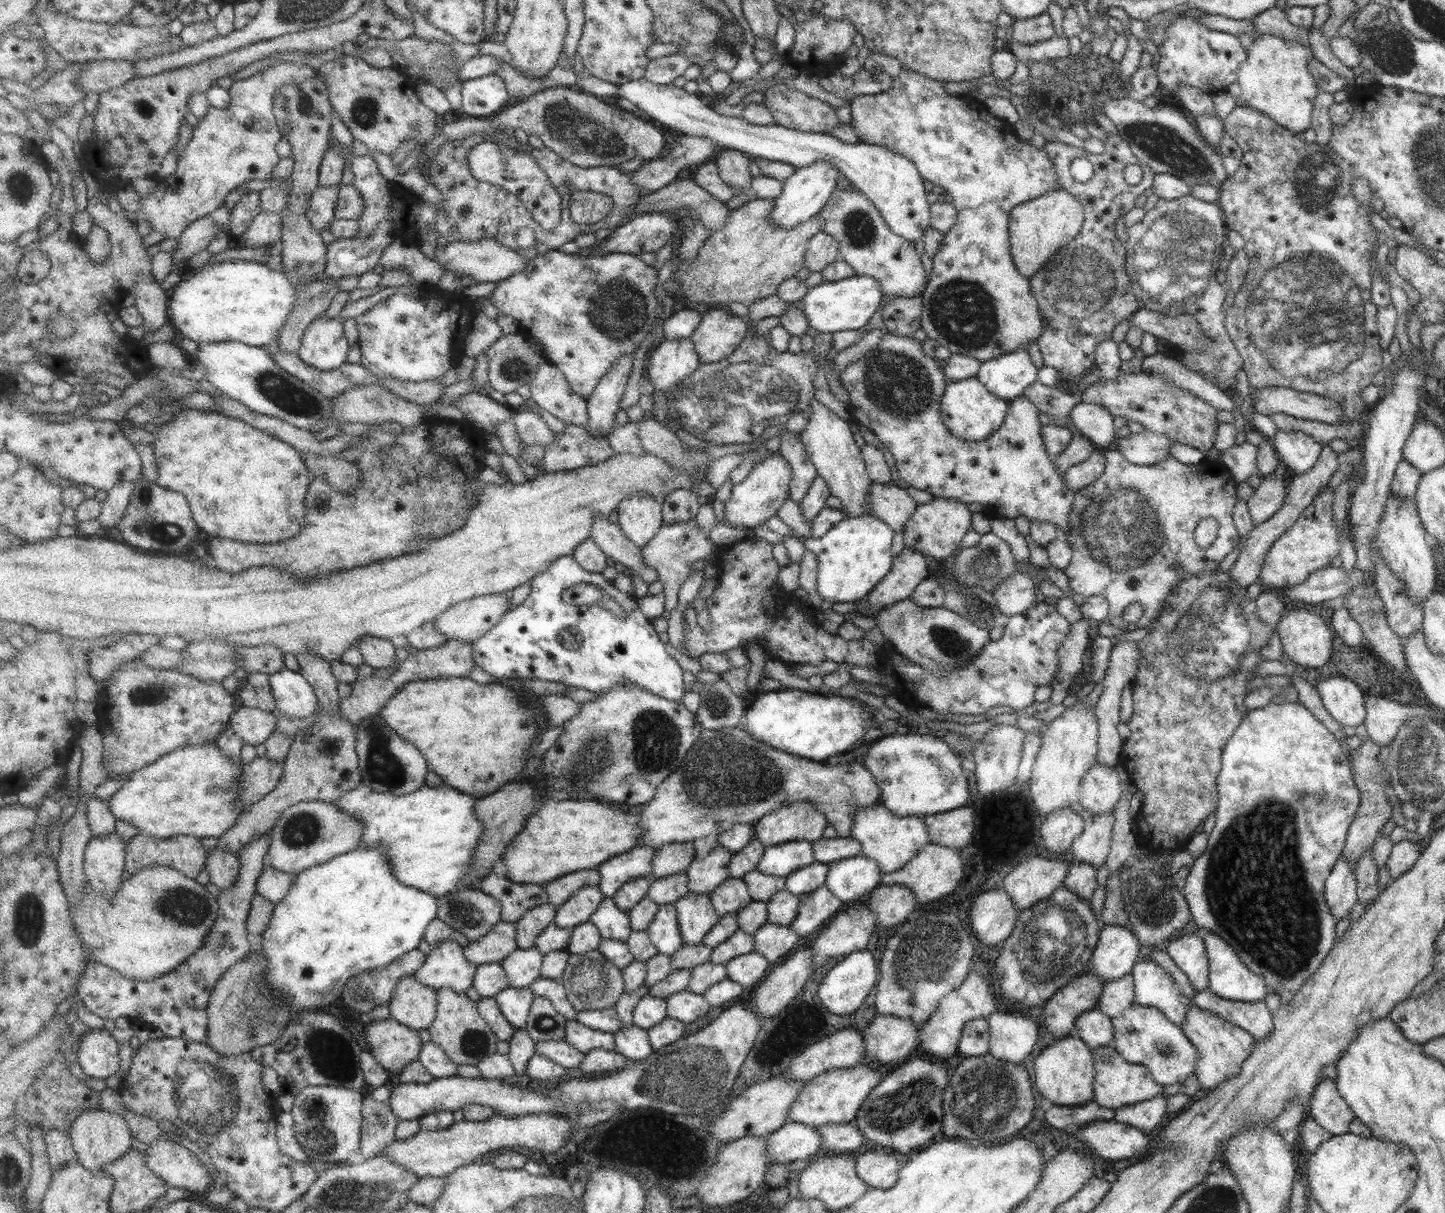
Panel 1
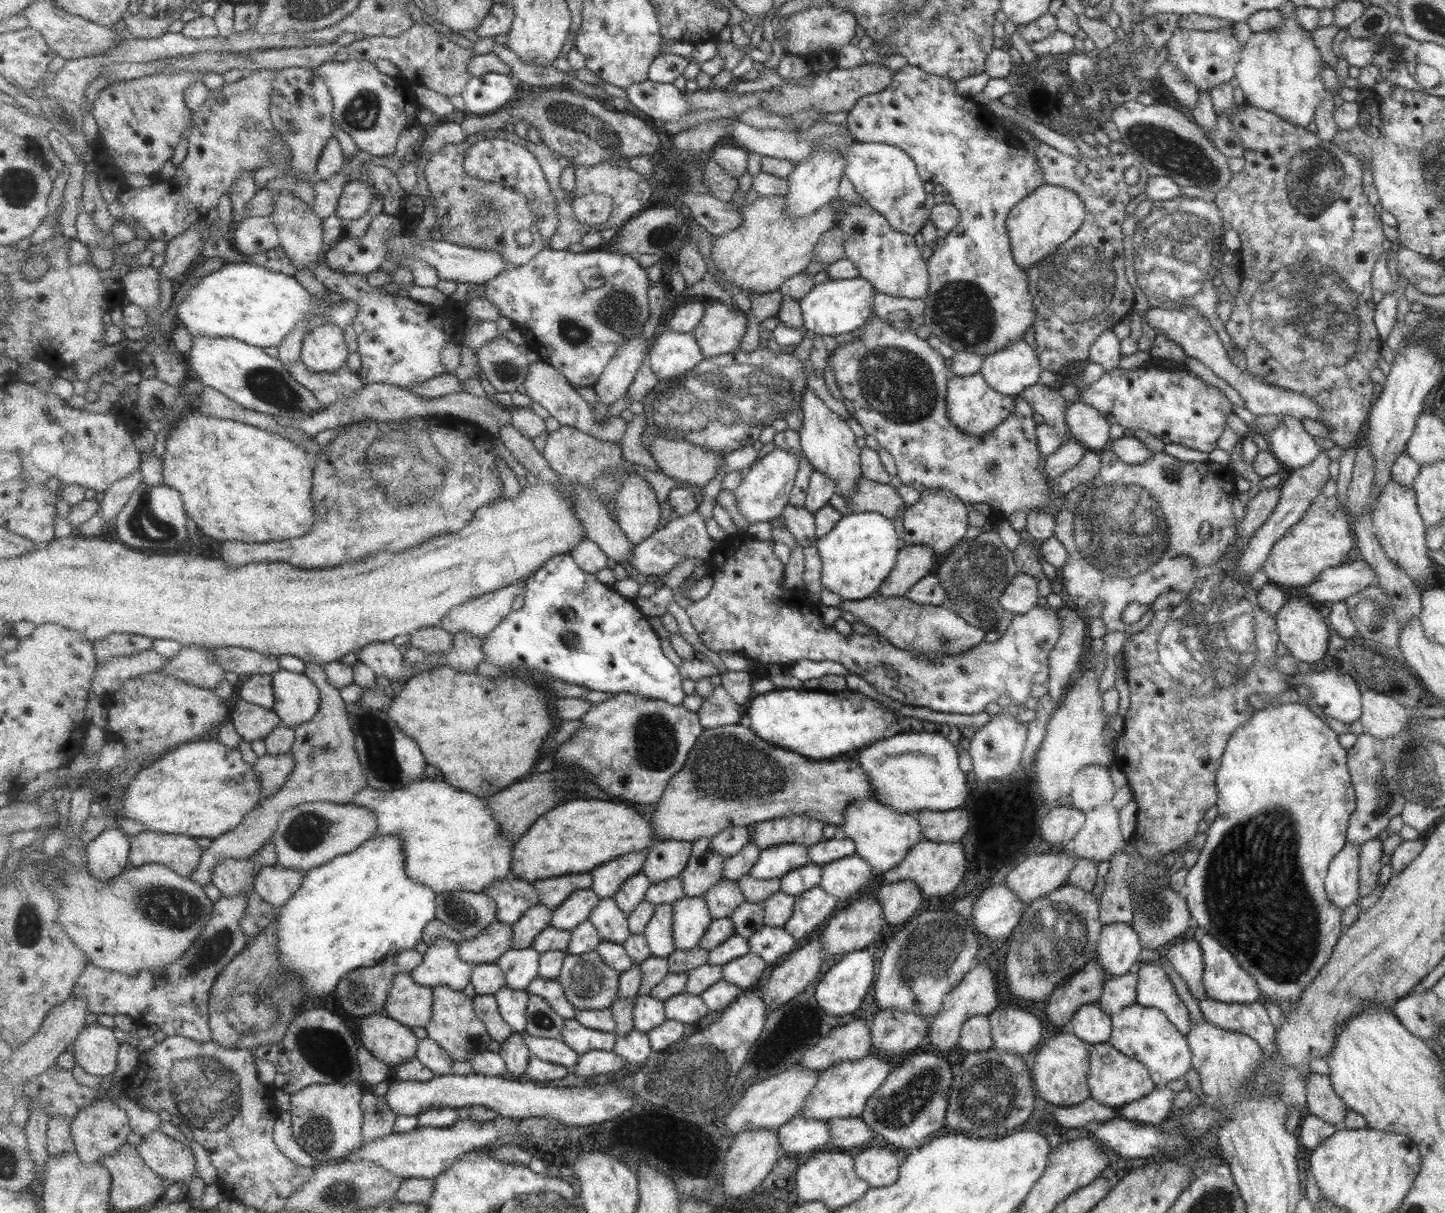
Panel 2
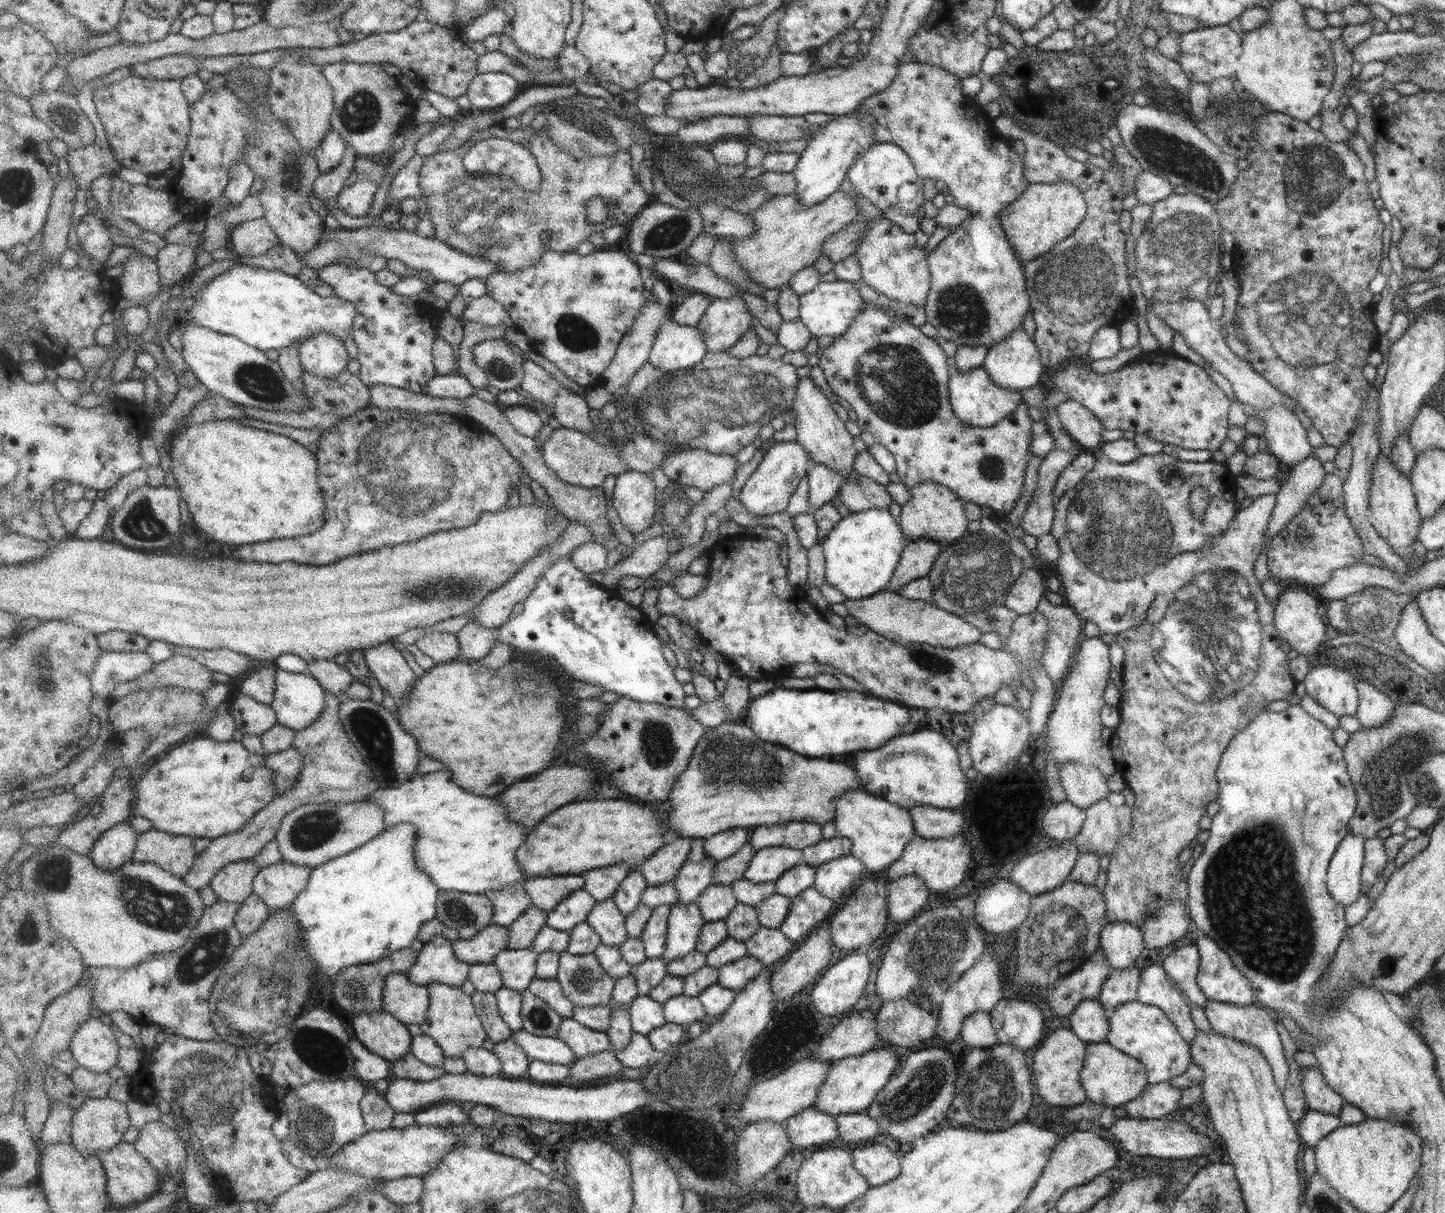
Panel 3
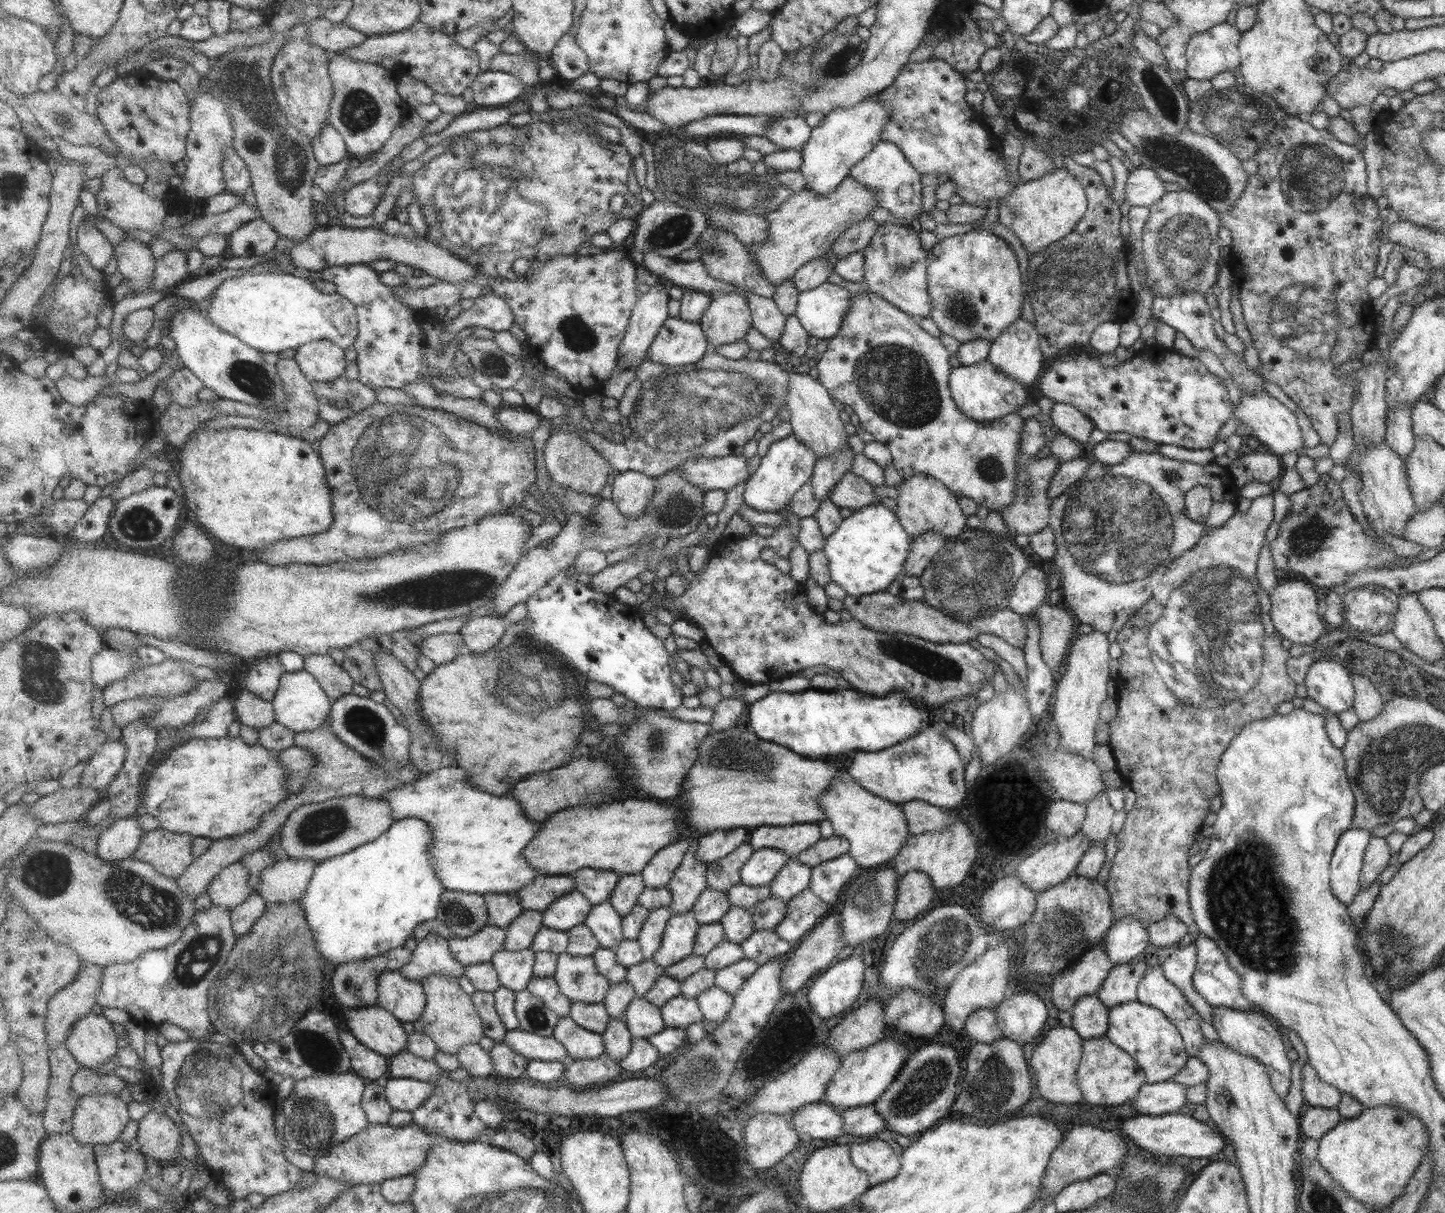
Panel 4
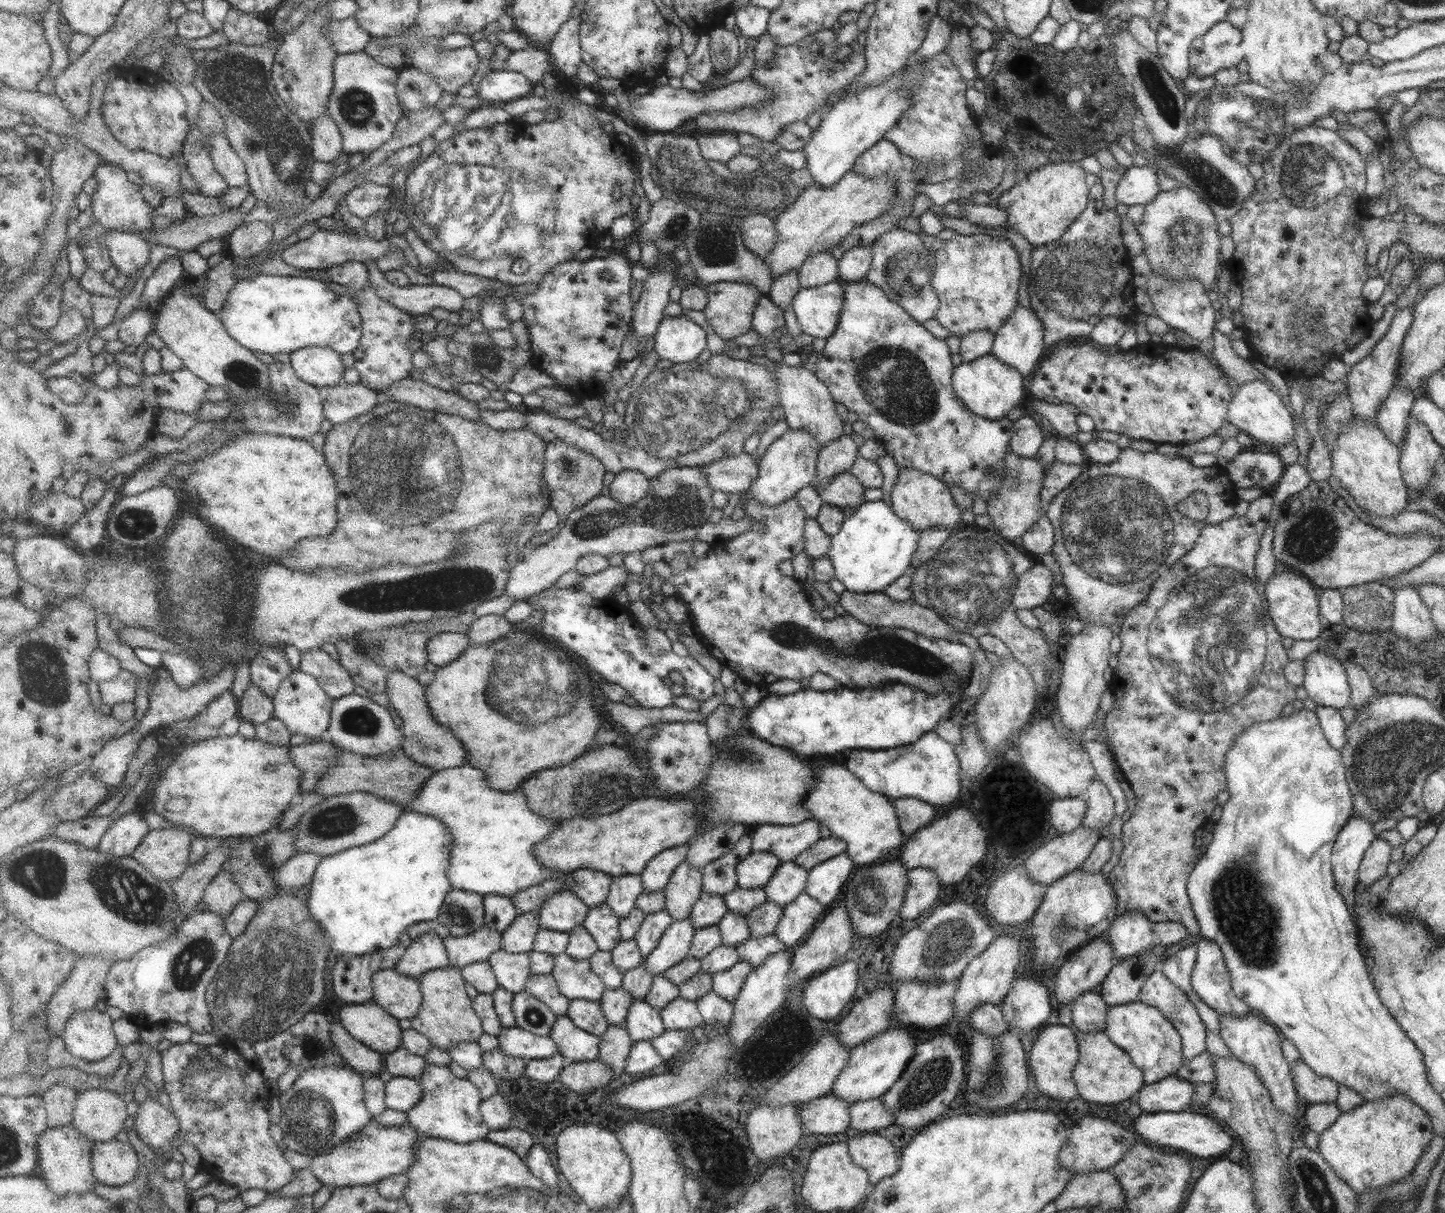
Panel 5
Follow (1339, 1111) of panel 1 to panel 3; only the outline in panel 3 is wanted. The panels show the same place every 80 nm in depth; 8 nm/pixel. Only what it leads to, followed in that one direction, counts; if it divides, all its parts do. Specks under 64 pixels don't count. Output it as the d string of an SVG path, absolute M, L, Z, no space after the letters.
M1317 1068L1302 1071L1300 1086L1304 1092L1305 1109L1337 1115L1345 1102L1339 1093L1331 1089Z

